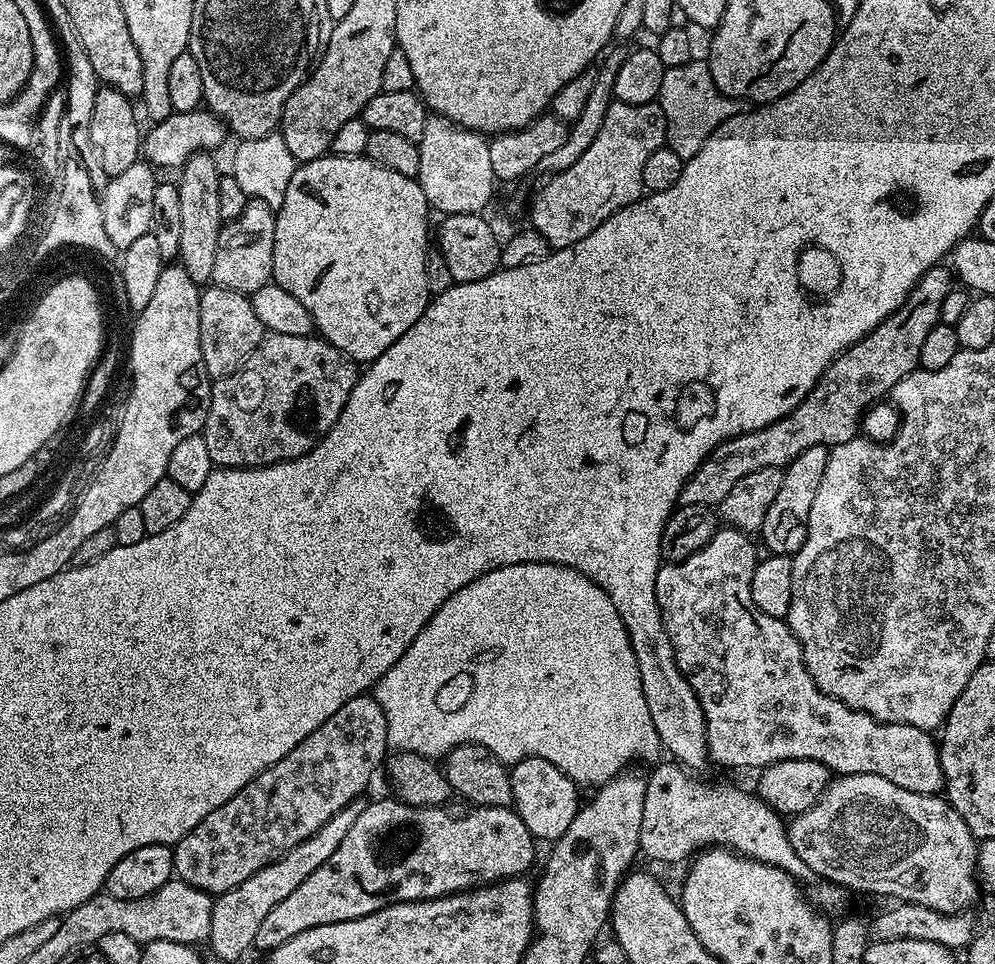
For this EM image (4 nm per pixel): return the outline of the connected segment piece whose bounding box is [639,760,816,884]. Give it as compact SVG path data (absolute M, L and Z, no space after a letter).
M666 760L647 775L639 835L640 851L645 857L658 862L680 862L705 847L725 847L782 869L799 883L815 881L810 866L790 845L787 825L779 813L759 797L752 797L734 786L710 786L691 776L683 765L672 760Z

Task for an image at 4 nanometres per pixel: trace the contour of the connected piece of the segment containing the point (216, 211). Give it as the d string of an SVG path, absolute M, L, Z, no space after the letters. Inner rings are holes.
M196 152L184 164L179 173L180 180L175 181L180 204L181 242L178 246L179 267L190 274L190 278L197 286L209 283L214 274L214 257L218 254L218 234L224 227L221 204L218 202L218 186L222 169L216 165L215 155L207 152Z

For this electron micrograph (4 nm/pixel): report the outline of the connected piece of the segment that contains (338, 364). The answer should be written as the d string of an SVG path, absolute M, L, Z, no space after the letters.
M268 332L254 354L250 354L234 374L226 374L213 383L202 429L213 465L217 468L263 468L265 464L277 464L306 454L329 432L334 422L338 422L357 379L357 365L319 335Z

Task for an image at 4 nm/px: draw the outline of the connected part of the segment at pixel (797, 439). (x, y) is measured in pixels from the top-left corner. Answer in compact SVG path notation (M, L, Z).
M937 266L926 270L910 294L870 334L854 342L822 374L822 378L806 394L806 398L790 414L762 430L747 432L729 440L723 440L715 450L694 470L694 474L680 491L680 504L686 506L719 506L722 498L734 490L734 482L754 470L763 468L787 468L802 450L810 446L845 444L857 439L861 431L861 417L881 398L887 397L902 378L920 368L922 341L926 334L940 323L942 302L954 287L954 273L951 267Z

